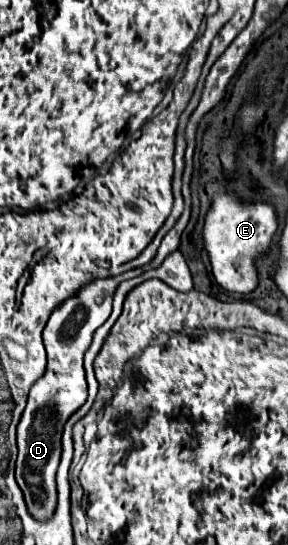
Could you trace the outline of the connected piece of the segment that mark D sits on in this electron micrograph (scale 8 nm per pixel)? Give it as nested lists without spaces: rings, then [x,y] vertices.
[[[128,274],[92,282],[76,298],[62,302],[50,316],[44,328],[44,346],[48,352],[46,374],[32,386],[26,410],[18,424],[18,460],[16,460],[16,482],[24,492],[28,512],[34,520],[48,520],[56,510],[56,470],[62,454],[62,428],[66,420],[86,402],[88,386],[84,376],[82,358],[92,342],[92,334],[100,328],[110,312],[112,298],[120,282],[128,280]]]

